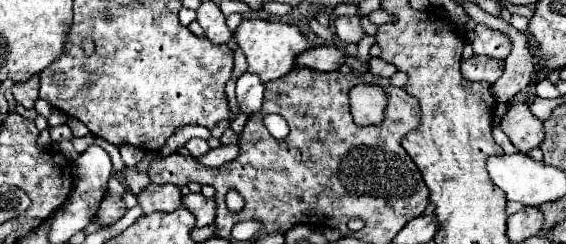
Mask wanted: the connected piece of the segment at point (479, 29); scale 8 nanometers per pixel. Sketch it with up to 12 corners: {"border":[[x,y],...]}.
{"border":[[478,24],[472,48],[478,56],[504,60],[512,44],[508,36]]}

